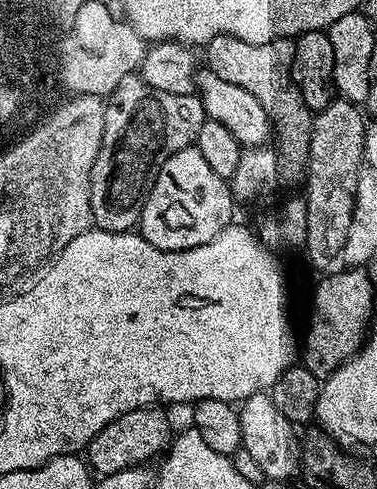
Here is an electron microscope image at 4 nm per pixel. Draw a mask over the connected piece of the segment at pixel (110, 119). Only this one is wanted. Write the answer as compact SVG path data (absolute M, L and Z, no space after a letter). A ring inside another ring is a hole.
M137 74L123 78L123 82L119 82L119 86L115 86L115 90L105 100L103 142L95 158L95 166L91 166L89 189L93 224L104 232L128 232L136 229L140 225L141 211L163 162L167 162L171 154L196 145L199 126L203 126L205 119L205 107L200 95L167 94L151 86Z

